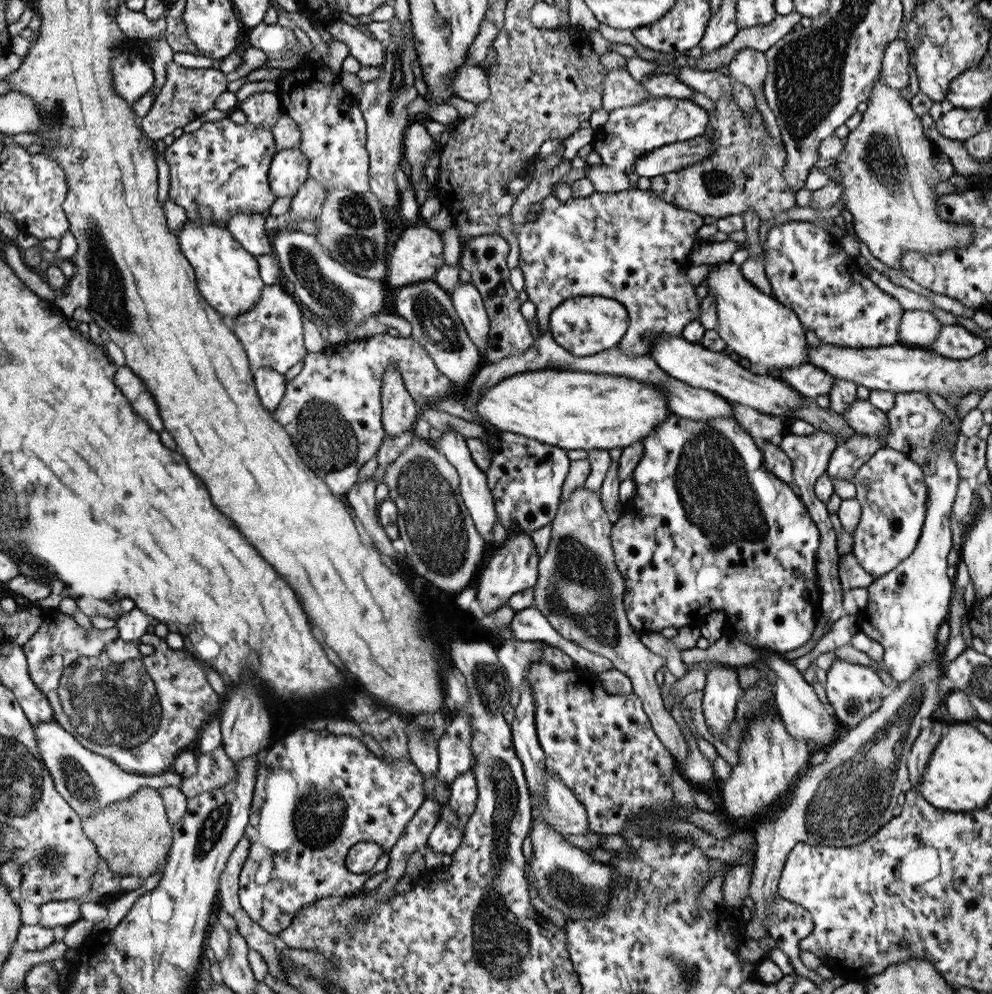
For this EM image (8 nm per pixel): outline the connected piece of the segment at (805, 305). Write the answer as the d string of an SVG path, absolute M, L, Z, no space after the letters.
M810 222L778 224L770 229L762 248L766 277L773 290L773 295L770 296L794 309L802 326L814 331L822 343L850 348L889 347L901 343L900 317L905 311L902 305L892 295L876 288L873 282L862 277L856 259L846 254L839 239L829 231Z

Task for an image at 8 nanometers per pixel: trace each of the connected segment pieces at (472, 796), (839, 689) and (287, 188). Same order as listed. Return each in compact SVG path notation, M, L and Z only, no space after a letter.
M471 769L464 771L464 774L455 778L450 787L450 798L446 805L449 805L458 818L470 817L475 811L477 803L478 789L477 780Z
M836 659L826 673L825 689L831 706L830 711L839 724L843 724L846 728L856 726L882 706L887 689L873 668Z
M290 148L277 151L269 170L269 181L277 198L294 196L309 178L310 159L301 149Z

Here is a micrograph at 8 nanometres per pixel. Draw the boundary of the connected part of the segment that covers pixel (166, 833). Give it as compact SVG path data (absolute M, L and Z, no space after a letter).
M142 787L137 794L121 802L110 803L94 816L80 817L80 822L84 833L96 846L99 857L122 877L138 875L146 880L155 873L162 858L168 854L170 844L173 844L168 810L160 790L155 788Z

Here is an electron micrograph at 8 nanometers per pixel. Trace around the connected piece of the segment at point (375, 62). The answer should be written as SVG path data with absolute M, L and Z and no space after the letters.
M343 21L331 22L326 30L334 39L349 46L349 51L364 66L381 67L386 58L385 44L374 37L368 37L356 27Z

